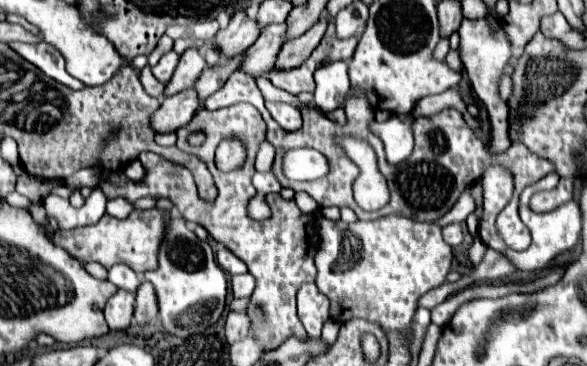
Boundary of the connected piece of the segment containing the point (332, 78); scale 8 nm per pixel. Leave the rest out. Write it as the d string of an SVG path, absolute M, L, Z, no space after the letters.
M338 60L320 66L314 72L314 80L316 80L316 96L314 96L316 106L324 112L332 112L340 108L340 102L344 102L350 90L348 62Z

